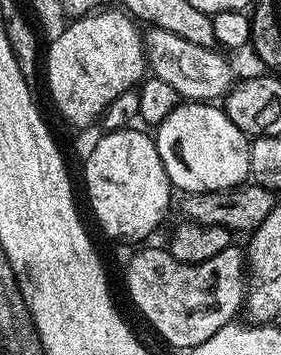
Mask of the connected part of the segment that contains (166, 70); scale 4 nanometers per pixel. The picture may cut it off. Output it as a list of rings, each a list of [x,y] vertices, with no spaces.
[[[152,27],[146,28],[143,36],[148,72],[163,79],[163,83],[175,87],[178,98],[185,101],[217,103],[233,88],[233,65],[225,58],[228,56],[224,52],[216,48],[199,47],[199,43],[190,43],[180,35],[171,35],[171,31]]]

